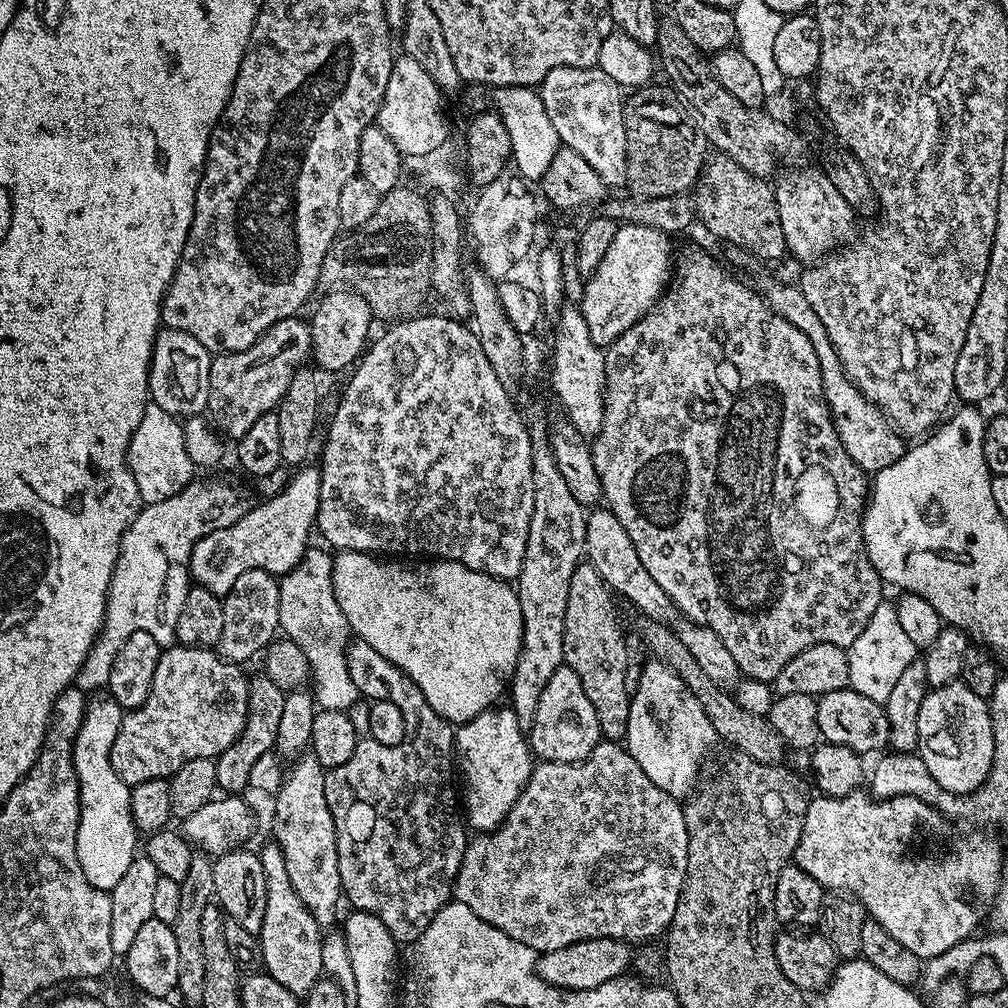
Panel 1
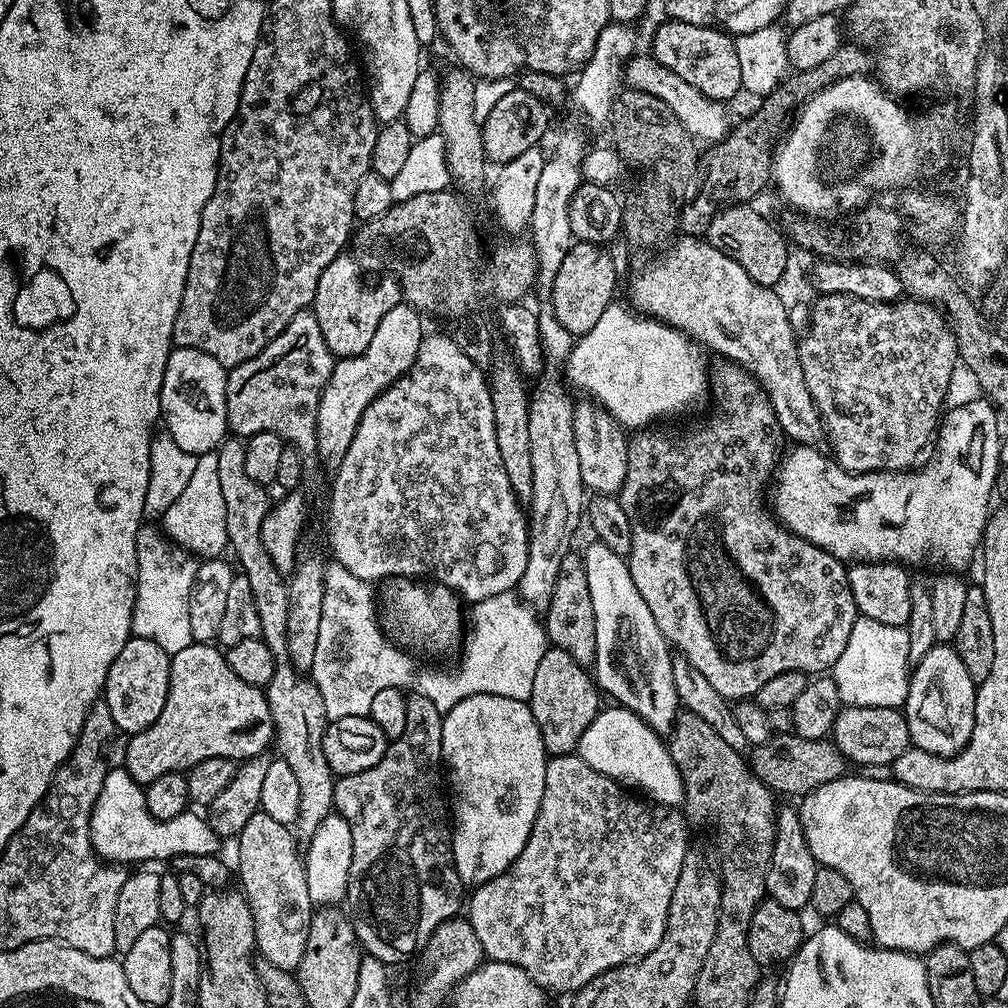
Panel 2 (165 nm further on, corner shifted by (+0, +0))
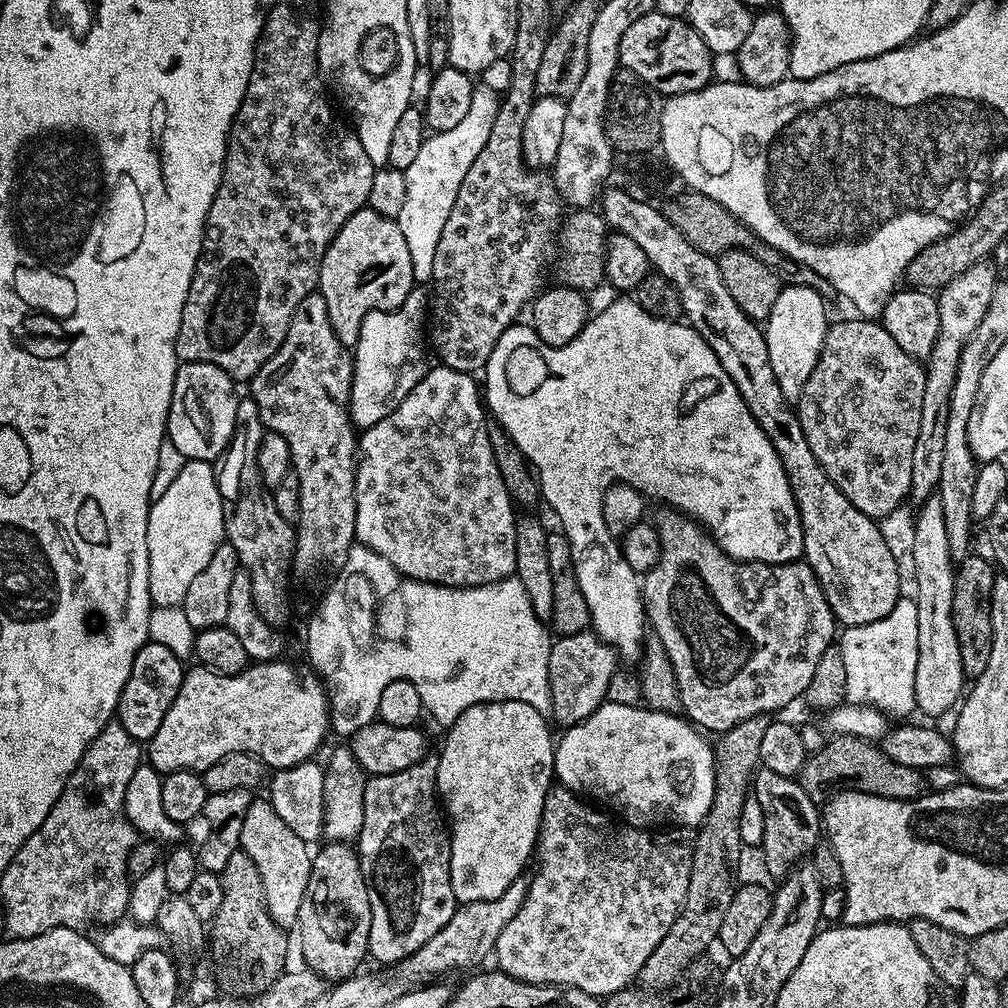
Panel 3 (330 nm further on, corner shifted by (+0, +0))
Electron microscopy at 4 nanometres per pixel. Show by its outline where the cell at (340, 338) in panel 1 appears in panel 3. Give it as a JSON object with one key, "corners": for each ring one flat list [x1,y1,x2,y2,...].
{"corners":[[367,206,359,208,330,242,320,267,318,290,326,298,326,314,338,342,355,346,366,314,391,312,411,294,414,281,409,247,397,221]]}

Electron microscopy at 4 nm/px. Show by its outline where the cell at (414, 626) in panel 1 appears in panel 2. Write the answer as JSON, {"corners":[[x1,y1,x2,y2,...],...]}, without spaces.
{"corners":[[391,576,378,588,378,612,387,635,398,642,407,640,409,649,429,652,432,656,455,653,461,647,466,612,460,609,460,604,461,597,445,584,421,582,407,576]]}

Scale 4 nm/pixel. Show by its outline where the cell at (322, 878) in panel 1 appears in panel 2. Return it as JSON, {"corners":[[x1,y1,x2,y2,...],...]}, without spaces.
{"corners":[[228,438,221,443,216,452,218,458,218,477,221,482,222,495,226,506,226,534,229,549,236,551,235,563,240,563,239,571,250,582,250,590,254,593,254,606,258,609,260,636,276,655,277,663,274,678,266,686,274,748,279,759,290,766,294,778,298,778,300,797,298,798,298,814,294,832,297,837,307,838,318,830,322,818,333,811,334,786,336,780,330,770,330,762,326,762,326,754,322,754,322,734,326,730,329,719,326,714,326,702,322,702,322,690,318,690,315,682,305,673,287,661,286,650,286,614,290,610,290,594,285,573,274,566,266,546,262,542,262,522,268,516,270,501,265,485,254,482,250,474,246,474,246,450,244,440]]}

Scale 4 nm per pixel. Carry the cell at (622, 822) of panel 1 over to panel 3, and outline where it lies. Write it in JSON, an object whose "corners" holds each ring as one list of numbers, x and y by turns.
{"corners":[[553,786,546,794,546,802,540,819,540,833,536,839,534,864,537,864,536,873,528,880,528,893,514,918,506,922,502,934,498,934,498,942,494,949,495,967,512,976,515,980,521,980,527,984,559,984,562,988,577,988,586,994,597,998,613,996,629,987,639,977,642,966,650,954,666,938,670,926,674,926,674,918,680,912,686,898,686,890,690,882,690,866,692,865,692,845,694,836,689,829,683,826,673,827,673,832,664,832,661,836,655,836,655,831,634,828,630,824,617,822,607,811,599,812,591,803,585,802,577,793,571,792,563,786]]}

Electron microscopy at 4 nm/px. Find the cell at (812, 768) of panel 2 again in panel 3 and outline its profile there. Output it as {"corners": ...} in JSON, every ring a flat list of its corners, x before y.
{"corners":[[833,735,825,739,820,750,811,753,805,760,798,779,802,790,806,790,812,800,824,802,839,788,850,792,878,794,882,798,913,800,925,791,922,777,920,770,894,761,873,741,857,736]]}

